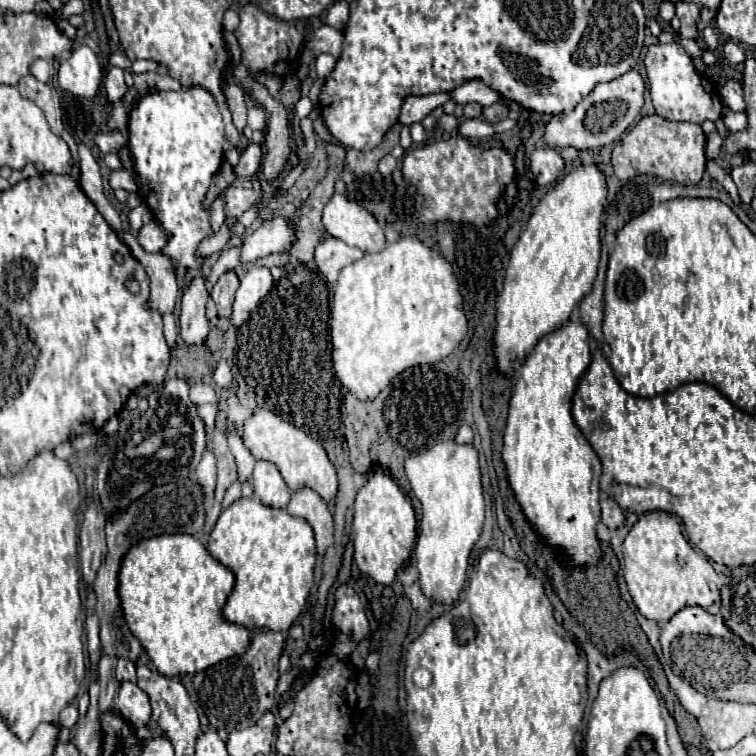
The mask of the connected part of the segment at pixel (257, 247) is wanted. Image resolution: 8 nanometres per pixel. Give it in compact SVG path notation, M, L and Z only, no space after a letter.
M276 217L272 221L262 223L256 231L252 231L242 239L242 263L254 263L256 259L272 253L284 253L292 247L292 243L294 243L294 227L290 227L290 219Z

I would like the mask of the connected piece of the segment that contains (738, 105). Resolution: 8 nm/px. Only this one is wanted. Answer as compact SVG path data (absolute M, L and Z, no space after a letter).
M728 79L722 85L720 97L722 97L722 103L728 105L732 111L744 111L746 109L744 95L742 95L742 85L736 79Z

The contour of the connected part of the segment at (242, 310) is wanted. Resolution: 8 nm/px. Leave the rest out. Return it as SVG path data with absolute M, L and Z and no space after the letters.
M252 267L246 271L246 275L240 279L240 287L236 291L236 299L232 305L230 323L234 327L240 327L252 309L258 307L258 303L264 299L264 295L274 285L274 279L270 275L270 269L266 267Z

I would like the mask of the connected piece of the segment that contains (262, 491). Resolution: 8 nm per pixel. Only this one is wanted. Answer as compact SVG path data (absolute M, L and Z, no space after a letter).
M258 461L254 467L254 495L268 507L274 509L286 509L286 503L290 501L290 489L286 481L282 479L278 467L270 461Z

